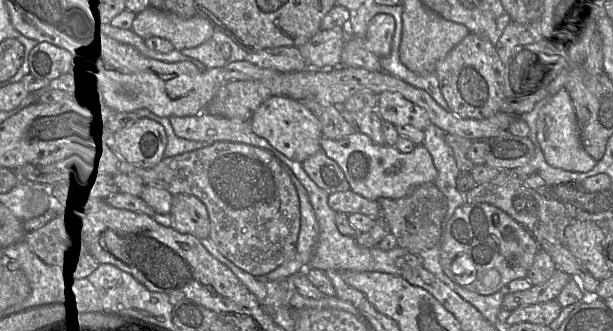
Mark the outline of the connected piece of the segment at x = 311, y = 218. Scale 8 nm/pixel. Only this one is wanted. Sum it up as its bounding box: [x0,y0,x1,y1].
[255,162,319,282]

